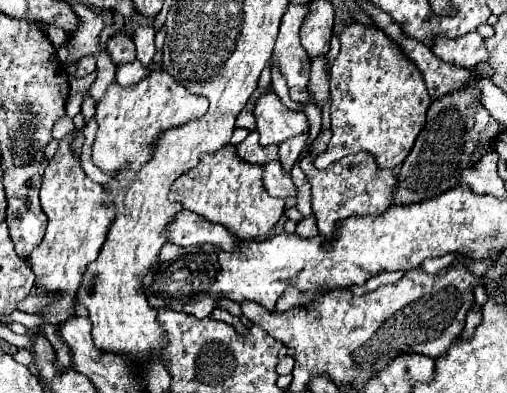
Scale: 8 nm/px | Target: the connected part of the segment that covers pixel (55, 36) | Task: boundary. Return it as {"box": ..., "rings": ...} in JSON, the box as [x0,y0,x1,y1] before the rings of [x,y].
{"box":[46,24,68,48],"rings":[[[46,24],[46,35],[48,40],[50,40],[56,48],[60,48],[60,44],[66,44],[66,42],[68,42],[66,32],[64,32],[62,28],[58,28],[58,26],[52,26],[52,24]]]}

